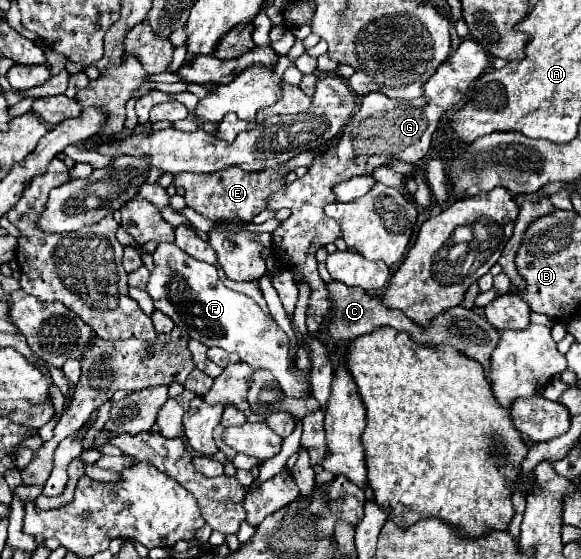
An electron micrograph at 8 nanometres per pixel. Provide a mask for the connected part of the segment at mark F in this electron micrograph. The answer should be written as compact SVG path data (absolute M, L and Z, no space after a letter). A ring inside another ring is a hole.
M159 243L153 253L153 261L155 267L147 283L147 293L151 295L155 309L171 317L171 321L187 331L191 339L197 339L207 347L235 351L239 353L241 361L255 369L269 369L275 379L279 379L285 395L297 399L307 397L309 389L305 377L299 377L297 369L289 369L291 359L287 335L261 311L261 307L251 297L225 287L225 283L219 279L217 265L185 255L185 251L175 247L175 243Z

